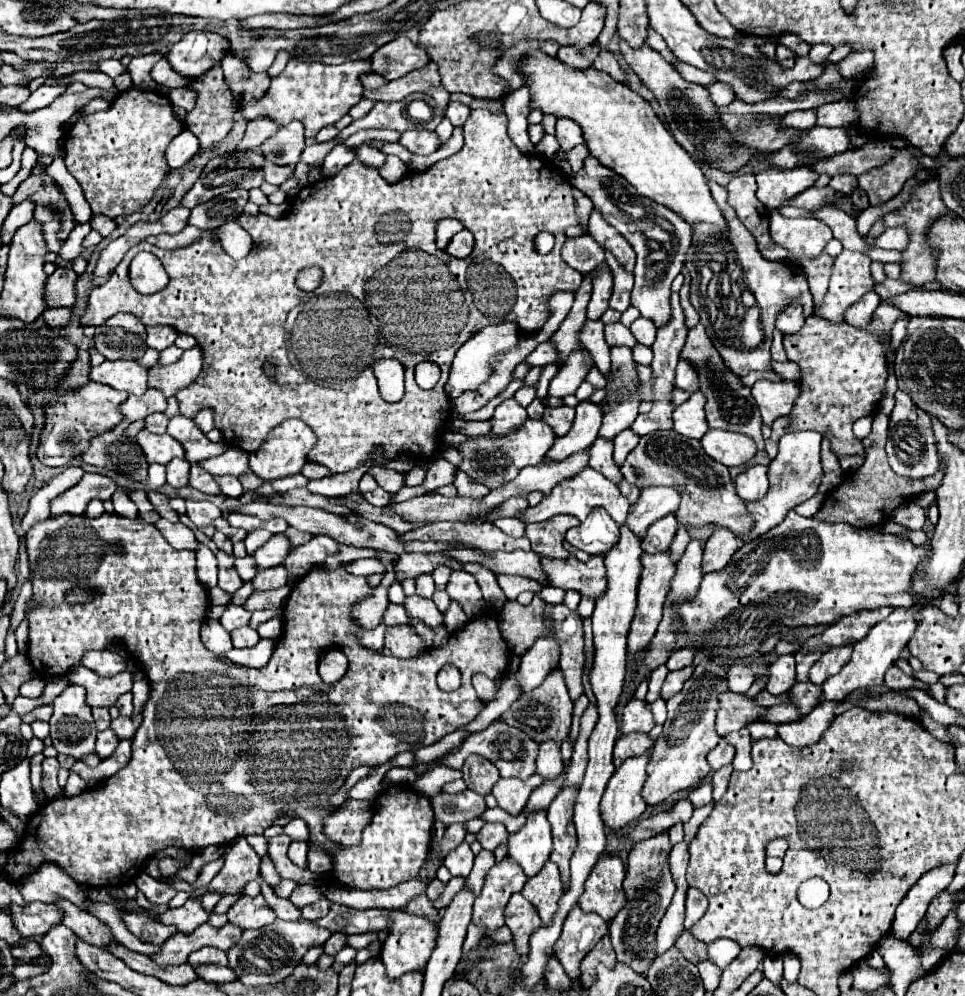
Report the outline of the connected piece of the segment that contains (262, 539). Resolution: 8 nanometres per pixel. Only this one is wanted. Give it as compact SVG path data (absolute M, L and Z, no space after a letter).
M253 530L247 534L245 538L245 548L247 548L247 554L253 554L257 548L261 548L273 534L269 534L267 530Z

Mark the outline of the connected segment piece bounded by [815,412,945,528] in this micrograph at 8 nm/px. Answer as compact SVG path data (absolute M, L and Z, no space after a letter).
M877 412L875 420L873 420L873 430L867 438L863 438L863 446L865 446L865 464L851 474L849 478L843 480L843 484L839 488L835 488L823 508L815 514L815 518L825 520L825 522L847 522L855 528L873 528L879 522L889 520L893 510L909 500L915 500L921 492L927 490L937 490L937 486L943 482L943 474L945 474L945 462L939 464L937 472L929 478L923 480L913 480L913 478L901 478L897 476L889 462L887 462L887 452L885 452L885 434L889 428L889 416Z

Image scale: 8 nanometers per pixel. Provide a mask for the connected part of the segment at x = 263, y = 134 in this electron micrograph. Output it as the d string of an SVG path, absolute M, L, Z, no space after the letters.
M257 118L247 124L243 140L237 144L237 150L255 150L259 148L267 138L271 138L279 126L271 118Z

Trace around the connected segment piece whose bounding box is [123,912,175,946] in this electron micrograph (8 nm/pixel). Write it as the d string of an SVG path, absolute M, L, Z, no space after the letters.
M123 914L123 922L127 928L143 942L151 942L155 946L161 946L169 936L175 934L173 926L165 926L159 920L147 916L147 914Z

